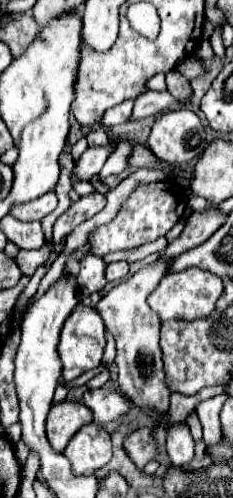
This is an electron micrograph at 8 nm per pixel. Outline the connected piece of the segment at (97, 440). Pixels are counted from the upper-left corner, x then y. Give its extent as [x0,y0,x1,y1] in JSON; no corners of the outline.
[64,421,110,475]

